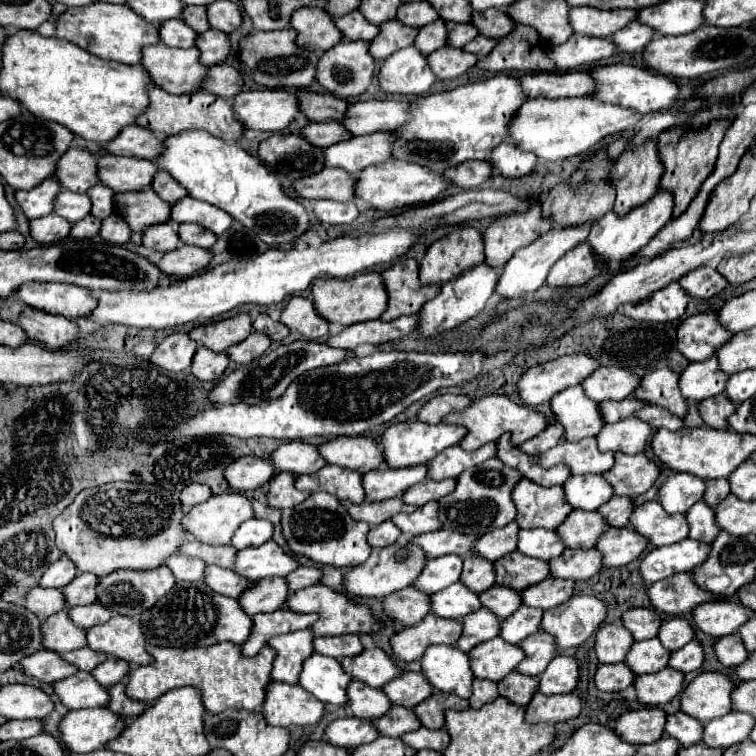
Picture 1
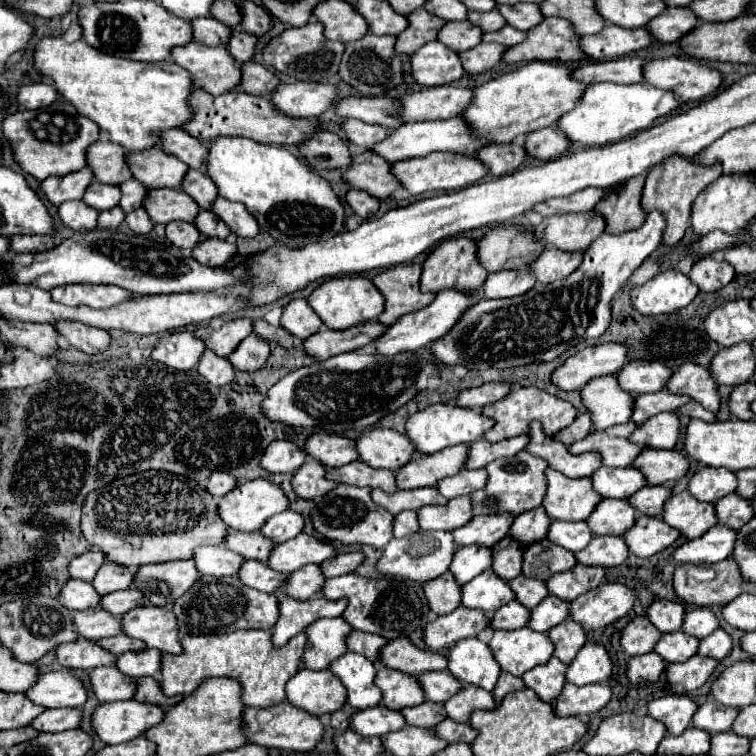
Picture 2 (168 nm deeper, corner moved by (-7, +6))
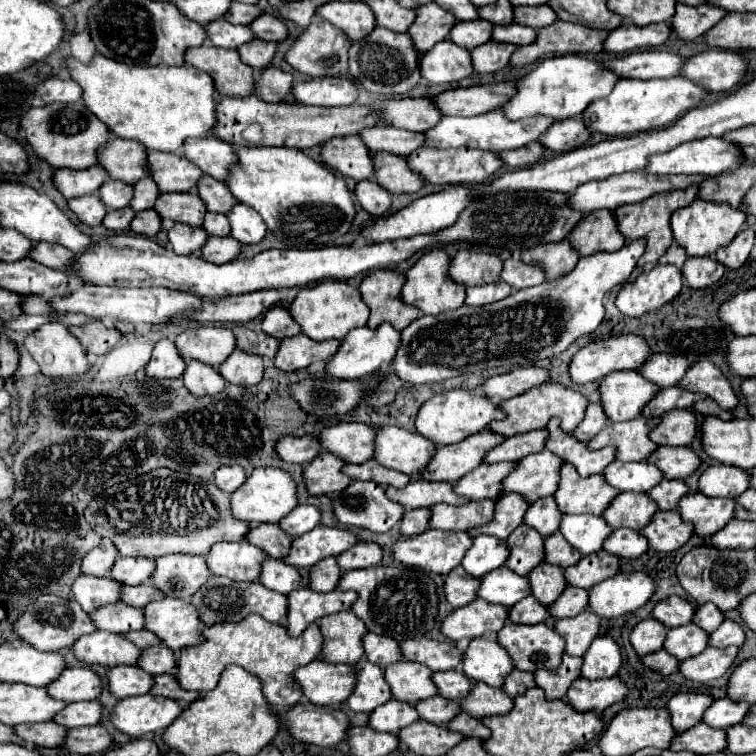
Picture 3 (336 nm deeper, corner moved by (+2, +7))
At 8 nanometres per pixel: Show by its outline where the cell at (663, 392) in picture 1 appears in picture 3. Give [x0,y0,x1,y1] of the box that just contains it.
[680,361,740,409]

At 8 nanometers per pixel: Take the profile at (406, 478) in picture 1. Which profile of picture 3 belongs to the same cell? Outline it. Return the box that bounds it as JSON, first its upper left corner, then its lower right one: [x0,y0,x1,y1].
[422,431,506,481]

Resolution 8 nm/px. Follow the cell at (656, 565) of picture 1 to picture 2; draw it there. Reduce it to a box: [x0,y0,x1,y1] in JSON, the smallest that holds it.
[673,524,735,566]

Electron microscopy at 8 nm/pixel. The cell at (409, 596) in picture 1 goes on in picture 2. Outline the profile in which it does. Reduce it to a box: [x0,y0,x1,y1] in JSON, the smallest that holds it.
[423,572,461,616]

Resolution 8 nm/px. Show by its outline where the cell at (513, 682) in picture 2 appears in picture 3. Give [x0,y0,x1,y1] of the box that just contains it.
[502,669,536,697]

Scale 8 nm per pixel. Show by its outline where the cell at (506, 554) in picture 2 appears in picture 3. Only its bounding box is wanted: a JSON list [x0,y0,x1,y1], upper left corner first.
[508,525,544,575]

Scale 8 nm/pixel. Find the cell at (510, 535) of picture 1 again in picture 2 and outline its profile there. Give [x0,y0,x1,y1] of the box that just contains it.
[507,506,551,546]

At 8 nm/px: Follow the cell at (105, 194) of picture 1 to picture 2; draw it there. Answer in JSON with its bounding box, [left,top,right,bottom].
[119,180,147,212]

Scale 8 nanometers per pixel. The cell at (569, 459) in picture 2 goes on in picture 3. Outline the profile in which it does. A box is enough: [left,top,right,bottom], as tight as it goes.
[548,419,616,477]

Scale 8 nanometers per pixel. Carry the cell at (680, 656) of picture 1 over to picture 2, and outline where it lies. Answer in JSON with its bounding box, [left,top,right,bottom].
[697,628,731,660]

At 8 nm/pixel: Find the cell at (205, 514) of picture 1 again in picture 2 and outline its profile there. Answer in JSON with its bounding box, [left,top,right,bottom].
[217,480,287,532]

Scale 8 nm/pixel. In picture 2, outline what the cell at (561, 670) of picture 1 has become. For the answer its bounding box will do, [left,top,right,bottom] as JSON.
[567,644,611,686]

